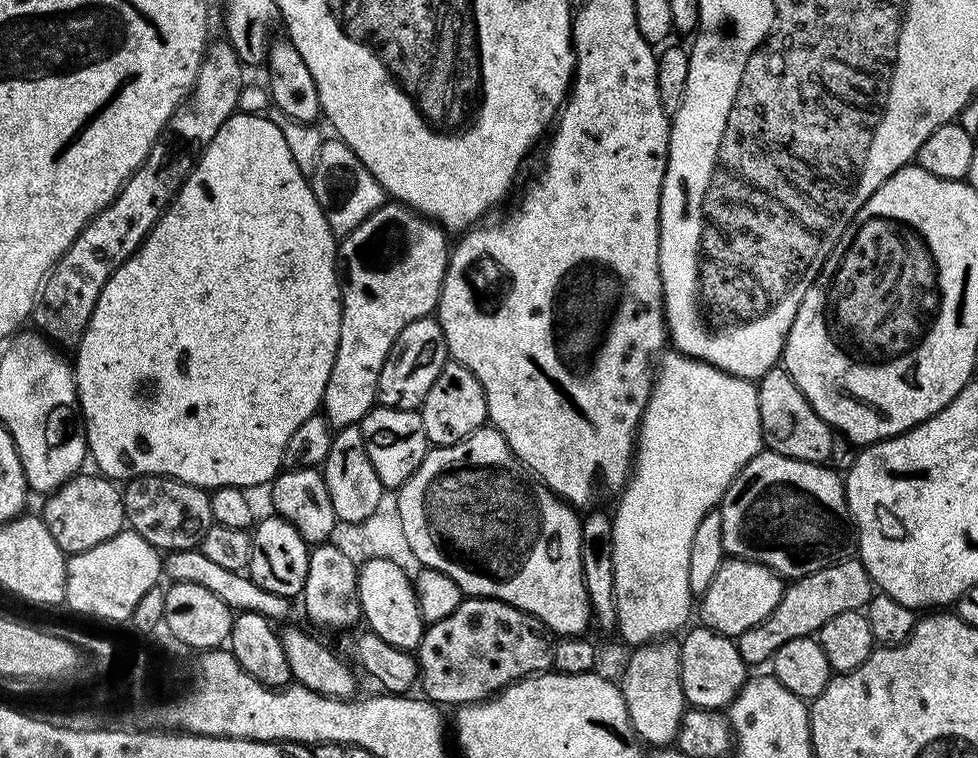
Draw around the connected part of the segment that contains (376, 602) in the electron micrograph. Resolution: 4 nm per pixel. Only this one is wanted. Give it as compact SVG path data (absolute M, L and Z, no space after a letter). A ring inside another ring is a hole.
M386 558L368 560L358 568L358 598L363 623L378 634L378 638L395 648L419 649L426 625L420 617L414 580L409 573Z

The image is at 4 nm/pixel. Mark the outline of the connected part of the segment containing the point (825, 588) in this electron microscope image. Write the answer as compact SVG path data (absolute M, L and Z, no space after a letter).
M859 558L837 560L827 564L814 574L806 574L801 580L791 581L770 615L735 637L738 654L742 654L745 664L749 666L767 665L772 655L782 650L782 646L786 646L786 642L803 636L815 637L820 628L826 626L830 618L834 618L834 614L863 609L873 595L874 585L866 566Z

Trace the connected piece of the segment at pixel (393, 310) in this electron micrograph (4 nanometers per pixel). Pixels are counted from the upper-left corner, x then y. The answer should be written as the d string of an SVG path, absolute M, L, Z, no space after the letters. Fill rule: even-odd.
M386 202L378 210L374 210L374 214L370 214L370 218L366 218L360 225L350 233L343 237L338 244L338 275L340 281L340 313L342 314L342 322L340 323L340 337L338 338L338 354L334 358L334 370L330 370L330 382L326 382L326 390L324 391L324 402L322 405L323 415L327 416L328 421L332 423L333 429L351 428L359 425L362 417L366 415L378 404L378 378L382 374L382 366L386 362L386 358L390 354L390 350L394 346L394 342L398 338L398 334L402 334L402 330L406 326L410 326L410 322L414 322L423 316L432 316L436 311L436 306L440 302L440 291L442 290L442 282L444 275L448 269L448 257L450 255L450 240L447 240L445 229L439 224L428 219L427 216L421 216L406 204L399 202Z

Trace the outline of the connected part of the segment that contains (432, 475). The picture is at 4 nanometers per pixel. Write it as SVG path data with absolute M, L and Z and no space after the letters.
M485 426L457 444L429 447L418 470L414 470L412 477L402 485L395 495L399 517L402 518L403 533L406 534L406 539L410 542L410 547L420 565L434 570L442 570L442 574L454 578L454 582L458 582L461 593L465 597L506 602L518 610L530 613L534 618L538 618L544 623L544 627L557 637L579 636L589 631L588 623L590 626L594 619L590 598L587 596L586 582L583 580L581 513L565 500L555 496L546 485L540 483L535 476L529 473L518 457L512 455L506 438L502 438L498 429Z

